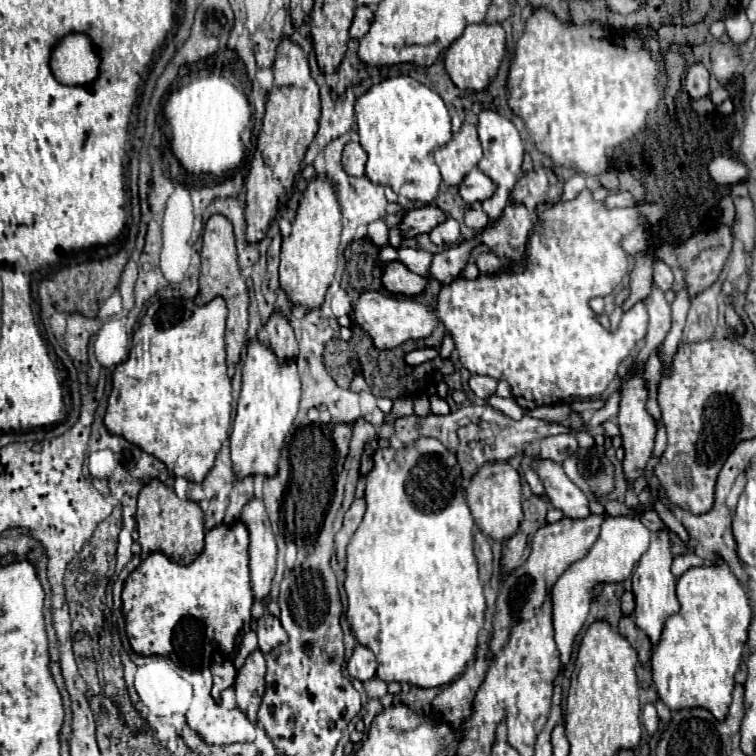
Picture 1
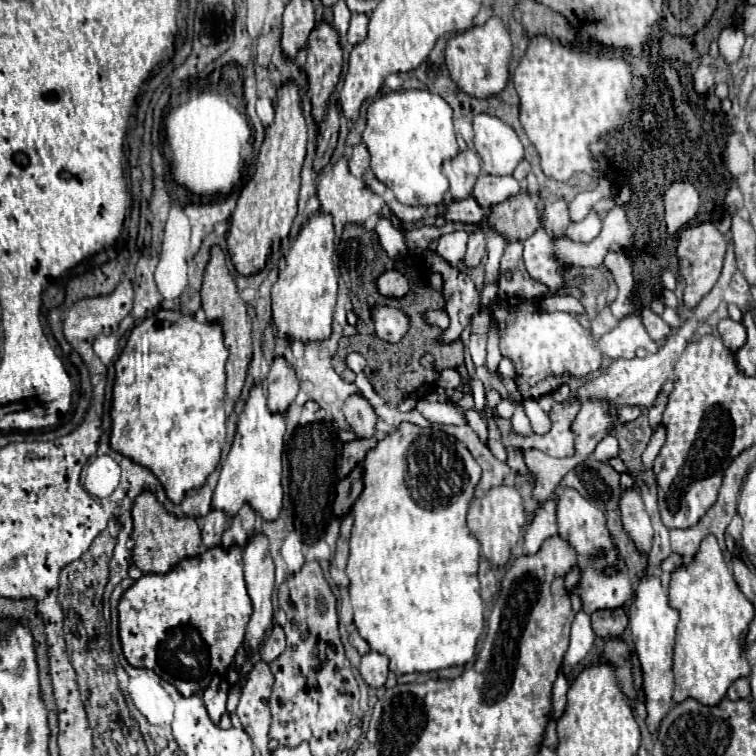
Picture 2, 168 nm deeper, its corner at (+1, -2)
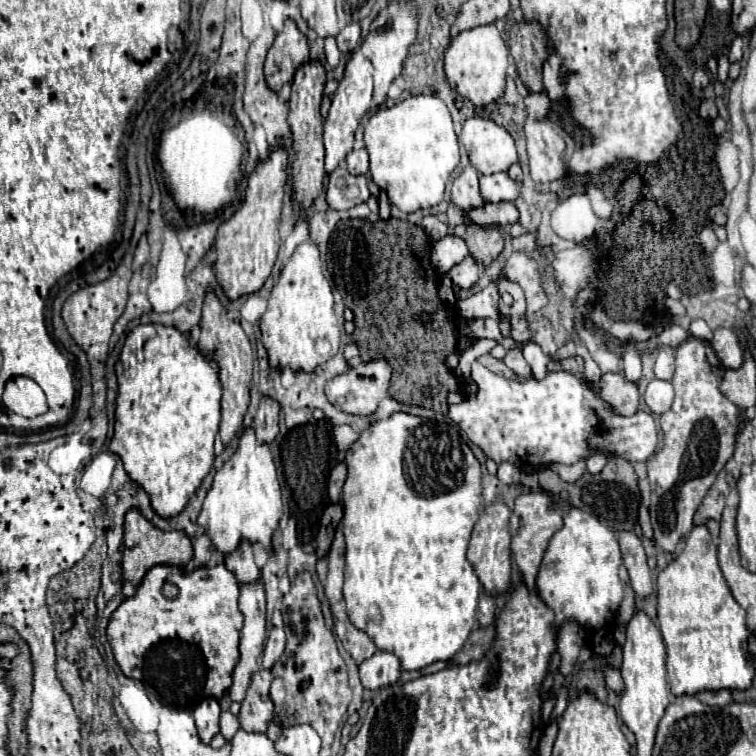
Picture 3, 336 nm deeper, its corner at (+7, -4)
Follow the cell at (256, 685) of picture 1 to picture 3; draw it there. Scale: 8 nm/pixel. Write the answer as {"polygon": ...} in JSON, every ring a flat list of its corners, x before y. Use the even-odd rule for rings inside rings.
{"polygon":[[259,669,253,673,245,699,241,701,239,725,247,733,265,733,269,723,273,721,273,701,269,697,271,673,267,669]]}

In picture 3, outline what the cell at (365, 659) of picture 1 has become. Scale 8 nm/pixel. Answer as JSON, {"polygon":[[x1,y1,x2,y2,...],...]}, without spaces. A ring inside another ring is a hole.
{"polygon":[[377,651,373,657,365,659,359,665,359,677,365,689,379,689,383,685,391,685,399,679,399,673,399,659,387,651]]}

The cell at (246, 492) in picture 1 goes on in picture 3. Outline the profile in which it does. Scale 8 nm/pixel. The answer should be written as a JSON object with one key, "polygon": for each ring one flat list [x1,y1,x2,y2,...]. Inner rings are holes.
{"polygon":[[245,539,239,543,239,547,233,553,225,555,223,563,225,563,225,567,229,571,235,573,235,577,237,577,239,583,251,583,251,581,257,581,261,577,257,565,253,561,251,543,245,541]]}

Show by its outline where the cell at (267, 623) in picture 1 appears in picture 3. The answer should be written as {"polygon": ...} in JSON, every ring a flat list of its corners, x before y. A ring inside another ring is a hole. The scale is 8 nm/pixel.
{"polygon":[[273,627,269,631,269,639,265,643,265,653,263,653,263,663,261,665,265,669,271,669,273,663,283,655,283,649,285,649,285,631]]}

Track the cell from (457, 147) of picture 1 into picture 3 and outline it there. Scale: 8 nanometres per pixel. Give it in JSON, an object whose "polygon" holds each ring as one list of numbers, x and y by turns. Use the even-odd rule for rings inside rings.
{"polygon":[[467,165,467,167,461,171,461,175,455,177,455,181,453,181,451,201,453,201,459,209,463,209,463,211,467,211,467,209,471,209,471,207,479,207,479,205,485,203,483,197,479,195,477,177,479,177,479,173,477,173,471,165]]}

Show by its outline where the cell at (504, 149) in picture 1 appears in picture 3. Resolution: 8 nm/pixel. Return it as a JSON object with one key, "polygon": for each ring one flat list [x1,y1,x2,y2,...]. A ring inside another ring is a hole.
{"polygon":[[467,119,463,123,461,143,467,149,471,165,483,175,507,171,513,163,517,163,513,137,491,119]]}

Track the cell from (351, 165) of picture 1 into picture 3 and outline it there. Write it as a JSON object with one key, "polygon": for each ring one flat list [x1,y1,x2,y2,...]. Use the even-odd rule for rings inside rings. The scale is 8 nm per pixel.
{"polygon":[[353,149,353,151,347,155,345,165,347,165,347,171,349,171,351,175,367,175,367,171,369,171,367,151,365,151,365,149]]}

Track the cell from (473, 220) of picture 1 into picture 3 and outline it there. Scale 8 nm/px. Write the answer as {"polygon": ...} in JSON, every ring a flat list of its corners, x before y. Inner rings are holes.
{"polygon":[[467,255,467,257,465,257,459,265,455,265,447,275,449,275,449,279,451,279,455,285,467,289,467,287,475,285,475,281,477,281,479,275,481,275,481,269,483,269,483,267,477,265,477,261,473,261,471,255]]}

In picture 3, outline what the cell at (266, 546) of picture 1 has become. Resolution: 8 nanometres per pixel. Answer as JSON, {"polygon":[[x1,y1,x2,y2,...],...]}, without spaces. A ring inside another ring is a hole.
{"polygon":[[257,579,253,583,243,583,241,585,241,597,239,597,239,609,245,615,245,623,241,629,241,643,239,643,239,663,233,669,233,683,229,687,229,695,233,701,243,701,245,697,245,689,249,687,249,679,253,675,253,671,259,669,259,659,263,653,264,643,267,636,267,621,266,621,266,595,263,581]]}

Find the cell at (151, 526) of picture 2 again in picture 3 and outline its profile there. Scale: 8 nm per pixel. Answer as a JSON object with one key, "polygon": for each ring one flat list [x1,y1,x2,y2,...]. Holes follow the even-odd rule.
{"polygon":[[131,509,125,515,125,551,123,551,123,577,133,585,139,585,145,573,155,565,187,565,193,559,191,539,181,531,161,531,151,521,141,517,139,509]]}

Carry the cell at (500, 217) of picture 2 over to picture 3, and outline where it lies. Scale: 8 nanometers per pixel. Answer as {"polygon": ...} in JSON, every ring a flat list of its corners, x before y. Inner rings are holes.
{"polygon":[[457,225,453,229,455,235,459,235,467,247,469,253,481,263,481,265,489,265,503,249,505,245,505,237,501,227,479,227,479,225]]}

